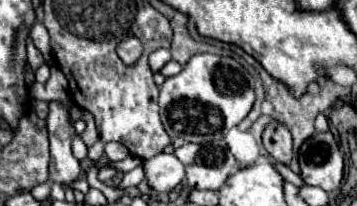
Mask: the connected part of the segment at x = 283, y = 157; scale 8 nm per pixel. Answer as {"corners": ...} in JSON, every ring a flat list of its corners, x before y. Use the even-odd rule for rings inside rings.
{"corners":[[272,119,262,133,264,149,280,163,288,165,292,159,292,135,282,121]]}

